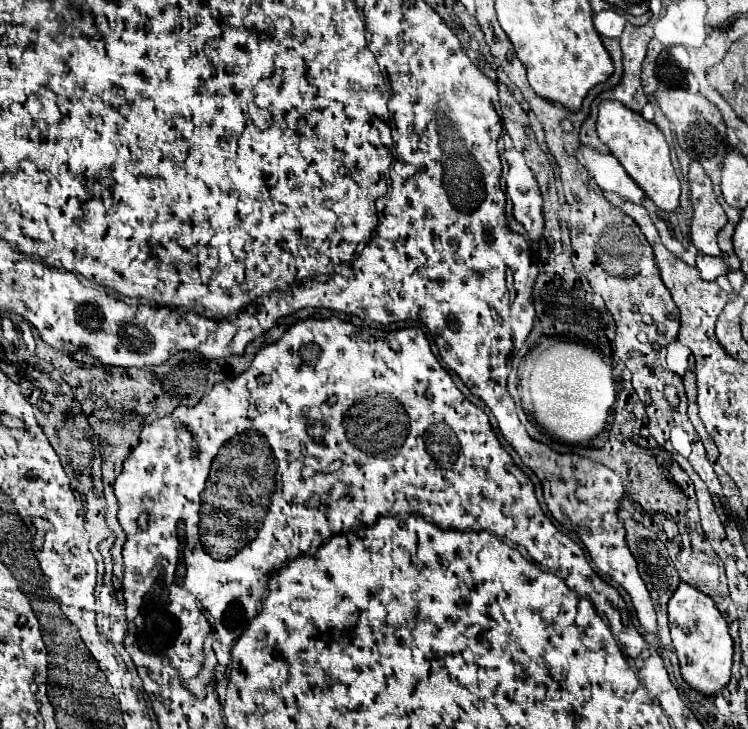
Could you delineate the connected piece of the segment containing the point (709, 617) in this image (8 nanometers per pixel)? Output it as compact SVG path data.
M682 582L668 602L668 618L682 680L702 696L716 696L730 682L732 668L732 636L724 616L710 596Z

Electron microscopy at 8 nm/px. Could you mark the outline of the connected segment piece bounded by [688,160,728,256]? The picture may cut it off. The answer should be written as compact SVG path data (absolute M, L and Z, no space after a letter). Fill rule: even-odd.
M700 162L690 164L688 172L690 182L690 196L694 204L694 218L692 218L692 244L710 256L720 256L720 248L716 242L718 232L726 226L728 218L718 202L718 196L712 188L712 182L702 168Z

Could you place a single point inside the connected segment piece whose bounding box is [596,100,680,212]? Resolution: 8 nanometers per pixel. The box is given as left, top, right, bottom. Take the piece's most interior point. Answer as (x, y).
(638, 144)

